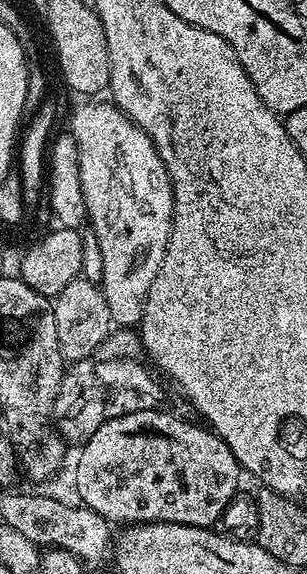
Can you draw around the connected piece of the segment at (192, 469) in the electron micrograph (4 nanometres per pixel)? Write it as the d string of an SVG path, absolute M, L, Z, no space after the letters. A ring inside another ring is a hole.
M165 409L141 410L140 412L128 412L124 416L116 416L116 420L108 420L92 432L90 438L85 439L85 445L82 448L82 454L76 459L78 467L74 470L74 482L78 485L78 494L81 505L89 507L90 510L97 511L107 520L113 520L121 524L141 524L143 522L171 522L172 524L184 524L185 526L204 526L213 527L219 521L228 508L228 504L239 493L238 474L240 467L236 456L228 448L228 444L223 438L218 437L213 430L205 425L197 426L194 422L189 422L186 418L177 418L174 414L165 414Z

